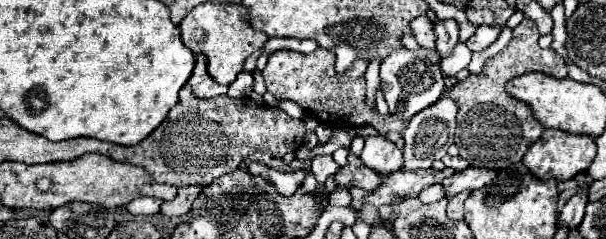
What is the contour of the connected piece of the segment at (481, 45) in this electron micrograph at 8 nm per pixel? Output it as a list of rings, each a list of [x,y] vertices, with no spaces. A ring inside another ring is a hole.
[[[480,26],[480,28],[476,28],[476,32],[466,40],[466,46],[468,46],[472,52],[484,50],[484,48],[488,48],[492,42],[496,42],[500,30],[502,30],[500,26],[498,26],[498,28],[496,28],[496,26]]]

